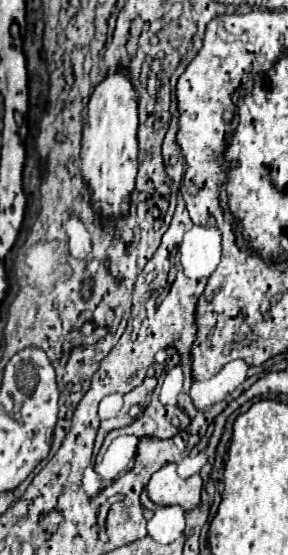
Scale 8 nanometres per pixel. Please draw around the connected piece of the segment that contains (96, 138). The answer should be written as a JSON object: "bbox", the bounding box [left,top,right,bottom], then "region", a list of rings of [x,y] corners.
{"bbox":[82,68,138,218],"region":[[[122,68],[110,72],[92,92],[82,130],[82,176],[92,190],[94,212],[102,218],[128,214],[128,194],[134,190],[138,170],[138,102],[134,84]]]}

